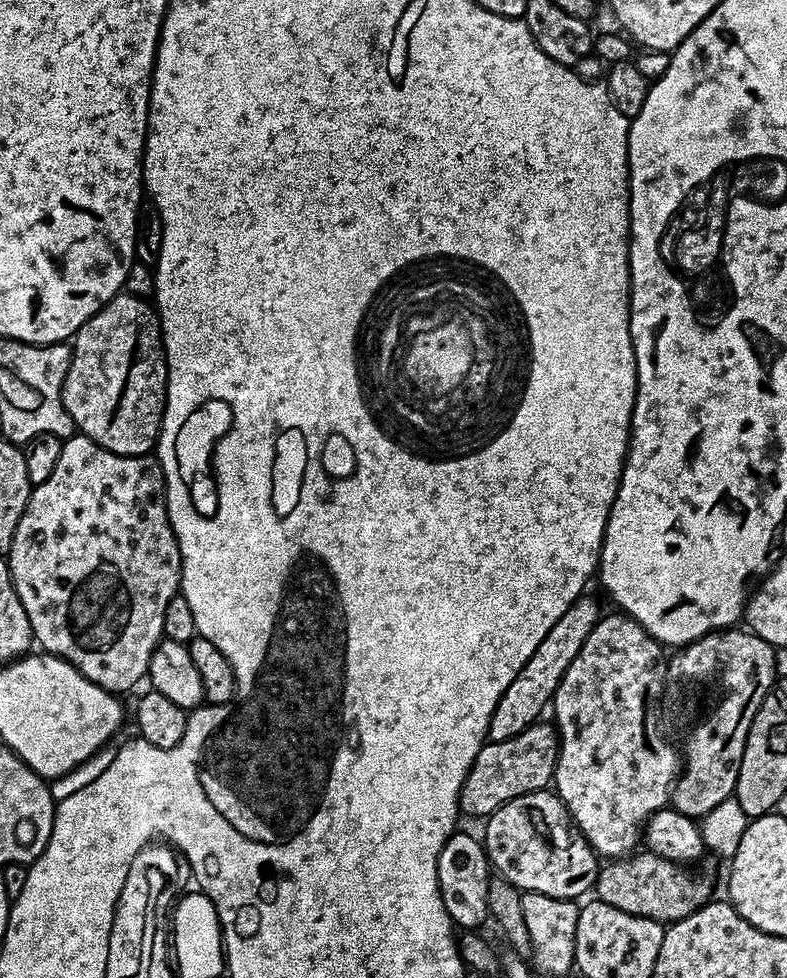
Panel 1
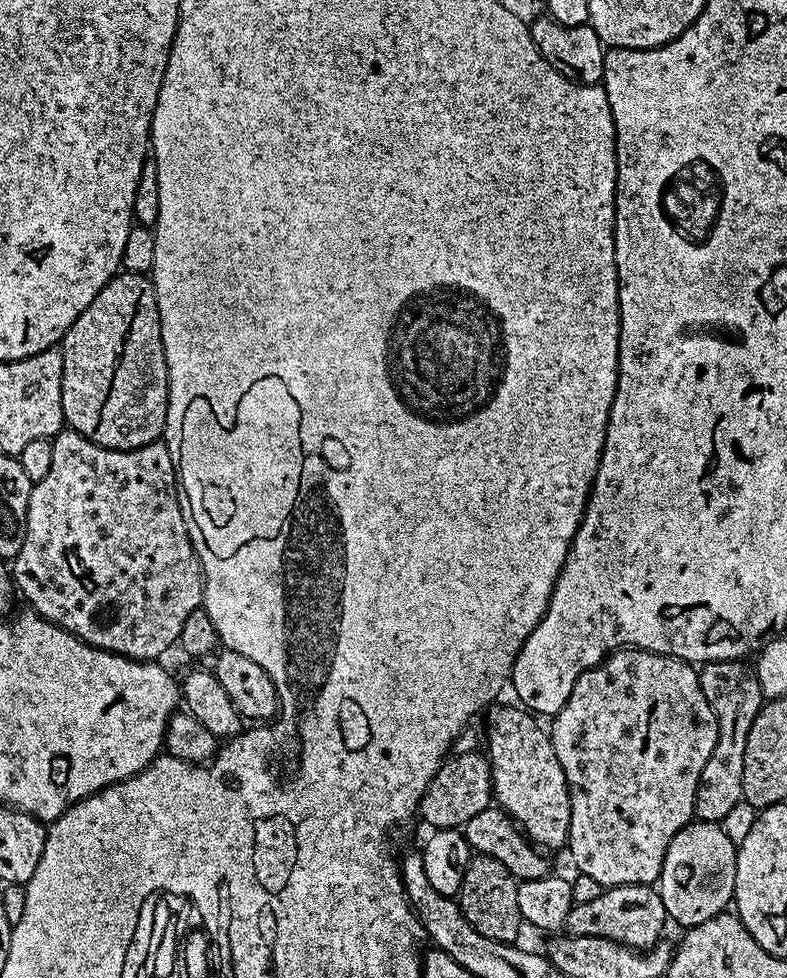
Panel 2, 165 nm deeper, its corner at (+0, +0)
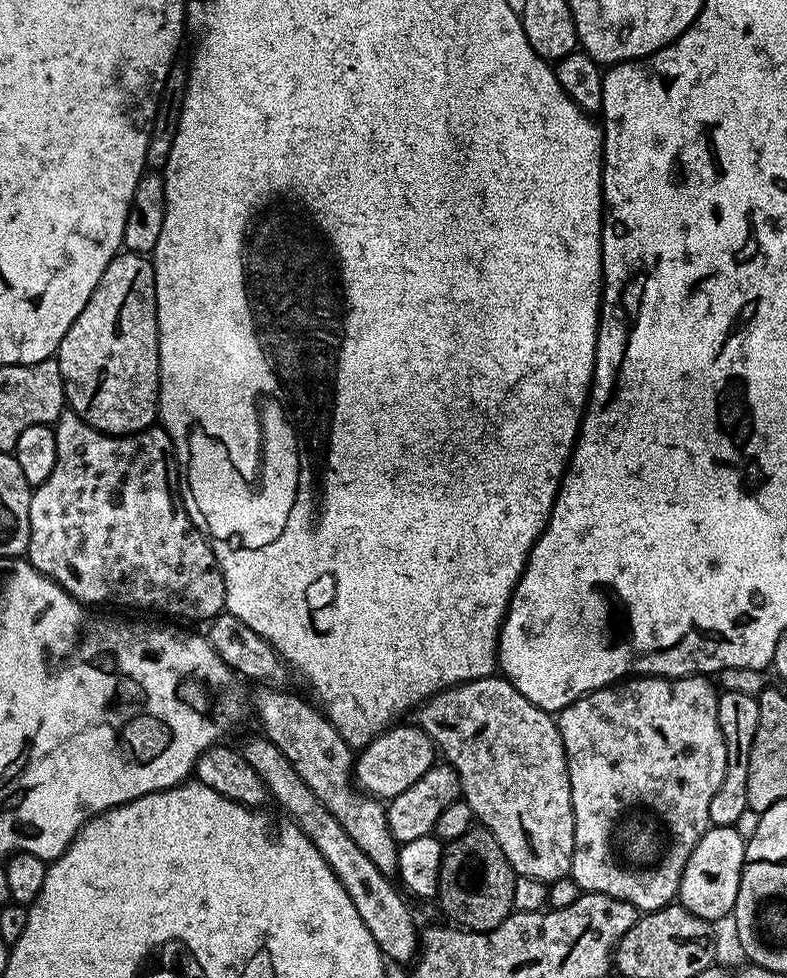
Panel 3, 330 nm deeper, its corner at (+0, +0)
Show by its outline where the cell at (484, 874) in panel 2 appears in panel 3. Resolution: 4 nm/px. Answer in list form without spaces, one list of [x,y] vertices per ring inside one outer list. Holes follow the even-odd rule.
[[[473,826],[458,838],[444,844],[444,853],[438,874],[438,890],[436,896],[444,903],[444,912],[449,916],[453,925],[459,926],[469,932],[489,932],[494,930],[512,915],[514,909],[514,882],[517,874],[510,866],[506,854],[502,854],[502,846],[483,826]]]

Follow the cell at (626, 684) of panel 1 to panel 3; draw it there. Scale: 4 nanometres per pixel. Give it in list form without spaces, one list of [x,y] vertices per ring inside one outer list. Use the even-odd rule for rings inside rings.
[[[707,675],[678,676],[632,676],[607,688],[599,688],[587,692],[570,706],[558,713],[560,737],[564,743],[564,753],[570,774],[570,794],[574,806],[574,854],[572,855],[572,871],[570,877],[578,885],[581,893],[597,892],[610,898],[618,898],[622,902],[630,902],[641,913],[657,912],[677,899],[682,882],[682,870],[686,870],[686,862],[698,846],[702,834],[710,827],[710,802],[714,794],[718,794],[718,786],[722,786],[722,778],[726,774],[726,742],[722,738],[722,730],[718,722],[718,688]]]

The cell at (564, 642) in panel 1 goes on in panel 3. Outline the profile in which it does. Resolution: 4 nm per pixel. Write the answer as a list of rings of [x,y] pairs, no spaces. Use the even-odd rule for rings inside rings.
[[[403,724],[385,728],[367,746],[359,749],[354,760],[355,787],[381,802],[390,801],[402,794],[402,790],[414,786],[414,782],[418,782],[418,778],[422,778],[438,760],[438,749],[432,739],[420,727]]]

